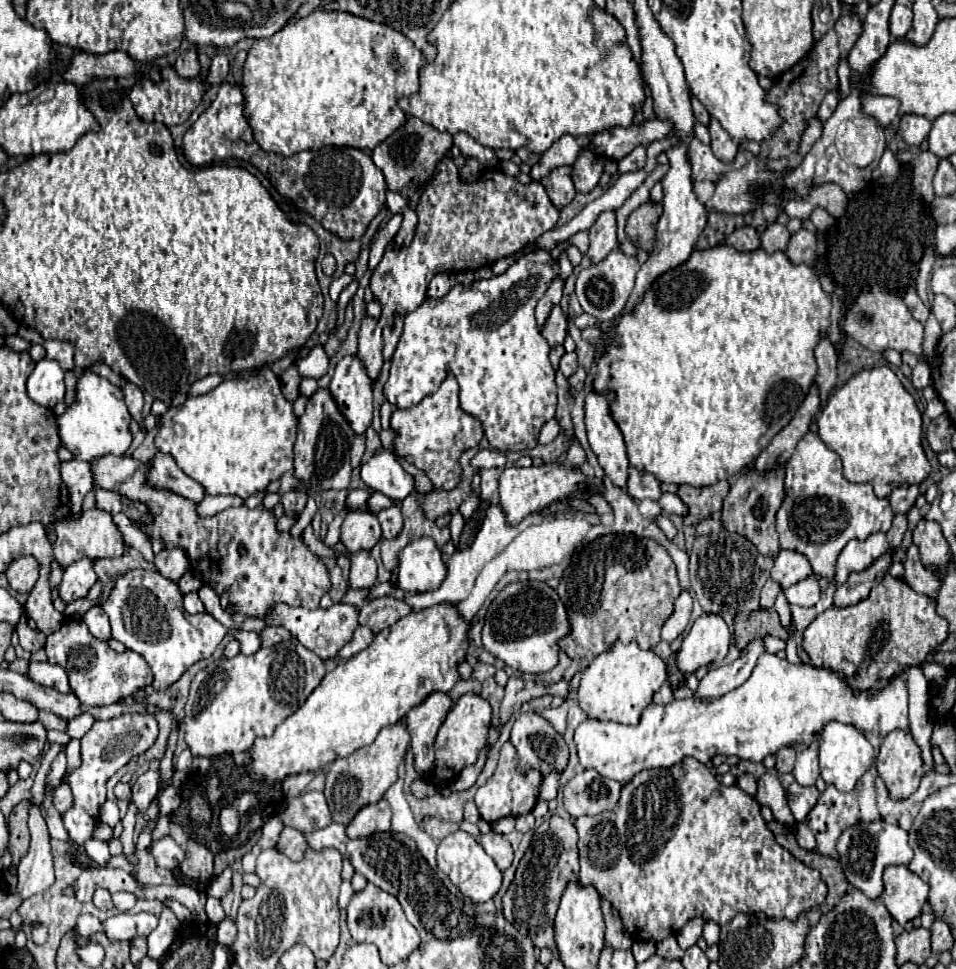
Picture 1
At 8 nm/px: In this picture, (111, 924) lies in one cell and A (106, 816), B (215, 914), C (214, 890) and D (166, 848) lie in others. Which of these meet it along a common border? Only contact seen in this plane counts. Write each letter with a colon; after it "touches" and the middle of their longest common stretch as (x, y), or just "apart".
A: apart
B: apart
C: apart
D: apart

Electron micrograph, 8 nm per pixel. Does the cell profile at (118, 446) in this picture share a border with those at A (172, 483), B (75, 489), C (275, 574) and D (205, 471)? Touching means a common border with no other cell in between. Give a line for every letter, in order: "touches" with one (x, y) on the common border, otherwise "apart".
A: apart
B: touches (81, 460)
C: touches (107, 455)
D: apart

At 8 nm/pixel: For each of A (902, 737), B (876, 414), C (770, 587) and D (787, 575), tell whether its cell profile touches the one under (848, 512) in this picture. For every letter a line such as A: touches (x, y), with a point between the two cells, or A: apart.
A: apart
B: touches (842, 470)
C: apart
D: touches (802, 555)

